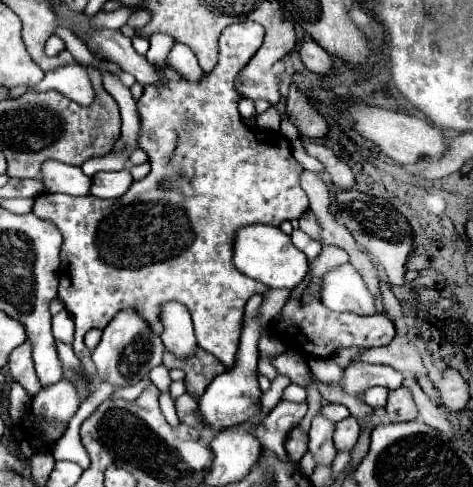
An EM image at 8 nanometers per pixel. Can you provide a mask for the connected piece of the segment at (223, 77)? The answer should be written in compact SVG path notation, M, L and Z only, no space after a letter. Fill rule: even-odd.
M256 22L232 24L224 28L219 38L220 62L210 74L204 76L204 80L190 84L166 68L162 70L168 80L164 88L144 88L144 96L136 102L140 114L138 146L148 152L152 170L142 180L132 182L124 196L116 200L66 194L36 196L32 212L42 220L54 222L64 238L60 252L62 264L58 298L76 322L74 352L78 358L90 356L90 350L84 344L84 334L92 328L104 330L108 322L124 308L136 310L150 324L152 332L160 334L160 306L176 300L192 314L198 346L214 354L226 364L226 368L234 366L244 306L252 294L268 292L264 284L244 276L232 264L236 230L254 222L280 226L284 220L300 218L308 208L308 196L300 188L302 166L292 156L290 140L278 132L270 134L256 130L254 134L244 126L242 118L238 118L240 94L236 92L234 82L244 64L248 64L260 48L262 38L264 28ZM160 180L166 180L170 190L162 190L158 186Z

